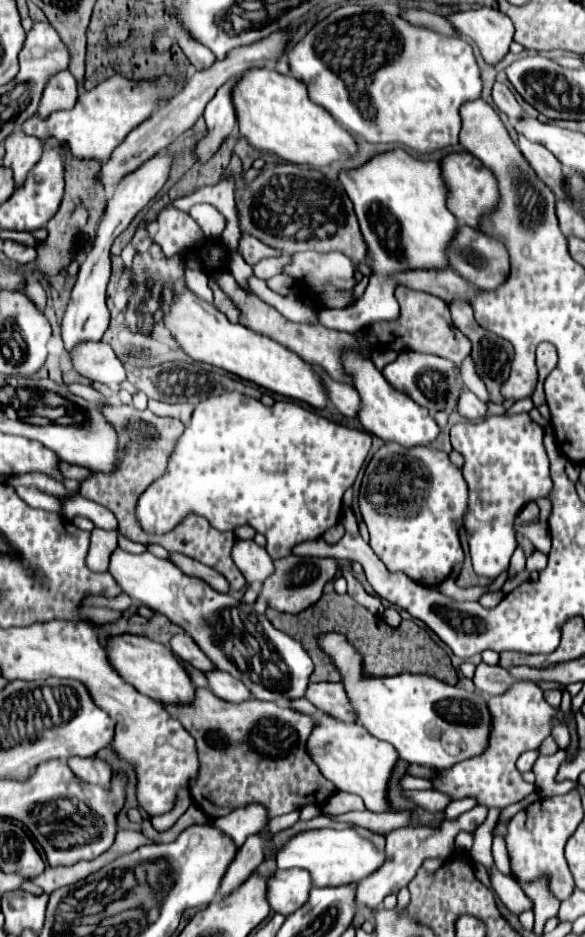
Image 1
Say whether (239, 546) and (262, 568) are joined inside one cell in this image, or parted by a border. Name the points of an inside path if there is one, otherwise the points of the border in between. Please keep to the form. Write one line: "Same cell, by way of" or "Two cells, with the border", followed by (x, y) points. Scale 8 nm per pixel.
Same cell, by way of (253, 570)

